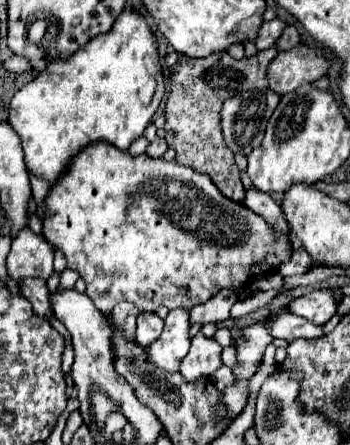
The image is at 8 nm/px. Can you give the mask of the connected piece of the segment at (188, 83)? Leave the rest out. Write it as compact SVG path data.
M268 48L258 52L256 56L236 60L228 52L214 52L206 58L190 58L186 54L172 54L176 60L170 62L170 94L166 100L166 142L170 148L176 150L176 162L182 166L188 166L200 174L208 174L212 182L218 186L218 190L236 202L242 202L242 180L240 180L240 170L234 164L234 154L232 150L224 144L222 140L222 128L220 128L220 106L226 98L232 98L244 90L254 90L254 88L266 88L266 66L270 64L274 52L278 48Z

